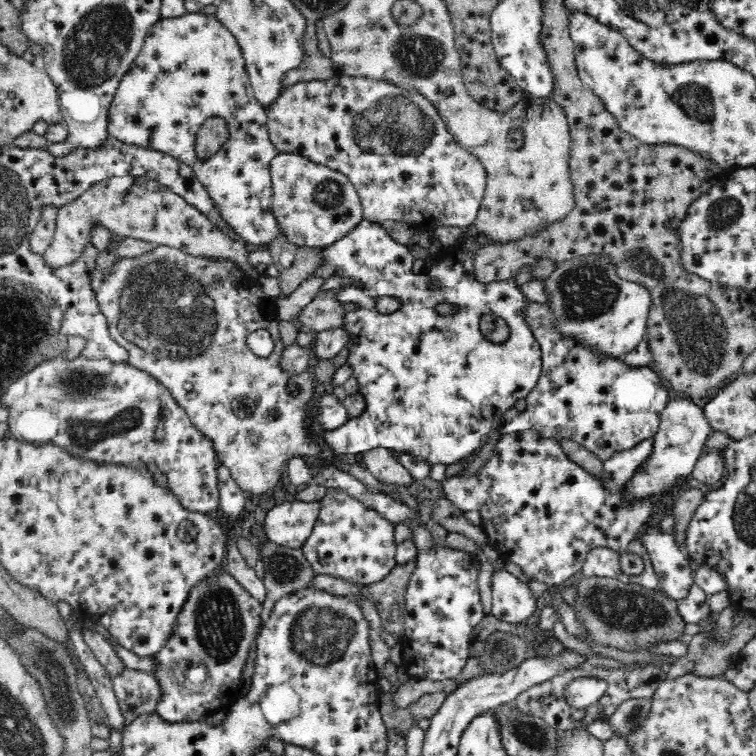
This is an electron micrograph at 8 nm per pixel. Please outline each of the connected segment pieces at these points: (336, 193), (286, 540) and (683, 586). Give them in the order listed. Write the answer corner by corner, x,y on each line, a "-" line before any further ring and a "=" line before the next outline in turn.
278,152
271,160
271,175
273,176
274,213
278,214
278,219
282,222
282,229
285,230
285,236
292,243
300,246
324,246
327,248
354,231
354,228
357,228
358,224
365,220
364,205
362,205
357,185
350,180
347,174
336,168
318,164
316,160
304,156
302,153
=
295,497
269,508
262,524
265,542
301,549
311,535
319,508
319,501
=
655,525
646,526
642,535
643,544
647,548
653,569
658,577
659,584
657,588
675,601
686,598
689,595
690,589
695,585
695,562
689,558
683,547
676,542
674,535
658,533
655,530

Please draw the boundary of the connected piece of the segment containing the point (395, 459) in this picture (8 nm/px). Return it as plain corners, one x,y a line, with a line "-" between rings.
374,446
370,450
365,450
362,458
367,469
382,483
398,484
403,488
414,480
410,470
401,463
400,457
393,448

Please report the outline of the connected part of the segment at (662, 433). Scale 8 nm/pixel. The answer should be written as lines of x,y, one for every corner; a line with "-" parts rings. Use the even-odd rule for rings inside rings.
675,398
666,405
661,412
661,423
655,434
655,445
652,451
652,464
648,475
634,475
632,477
632,491
646,496
648,492
658,492
658,488
670,484
670,480
684,475
690,476
697,458
704,452
706,442
712,433
713,426
706,416
701,402
687,398

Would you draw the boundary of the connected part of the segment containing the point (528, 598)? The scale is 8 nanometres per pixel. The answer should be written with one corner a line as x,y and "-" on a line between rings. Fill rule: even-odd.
505,568
496,571
492,579
491,614
510,623
536,617
534,592

